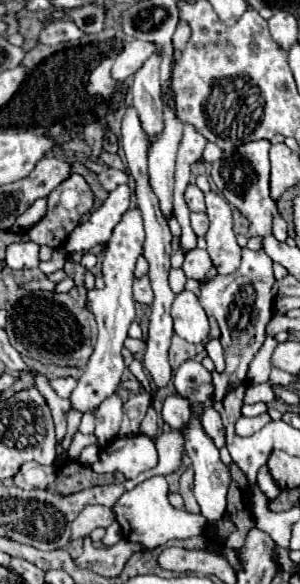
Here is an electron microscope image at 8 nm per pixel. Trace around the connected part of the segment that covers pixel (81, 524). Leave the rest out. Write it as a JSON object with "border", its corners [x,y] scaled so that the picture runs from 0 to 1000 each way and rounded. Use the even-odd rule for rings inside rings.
{"border":[[[290,866],[237,897],[237,921],[230,928],[250,928],[263,921],[283,921],[290,914],[303,914],[317,904],[343,901],[357,904],[363,897],[383,894],[377,873],[350,870],[350,866]]]}

